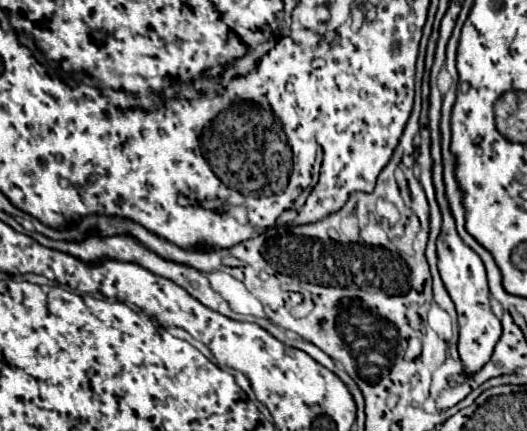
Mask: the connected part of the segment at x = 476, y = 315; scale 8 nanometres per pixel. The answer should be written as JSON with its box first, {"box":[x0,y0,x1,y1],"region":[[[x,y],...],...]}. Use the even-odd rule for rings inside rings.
{"box":[429,49,501,375],"region":[[[437,49],[435,53],[435,65],[431,69],[431,99],[433,99],[433,107],[429,109],[429,127],[431,127],[431,157],[433,157],[433,185],[435,185],[435,193],[437,193],[437,203],[441,207],[441,215],[443,215],[443,227],[441,227],[441,235],[437,239],[437,255],[439,255],[439,273],[441,279],[445,283],[445,289],[449,293],[449,297],[455,303],[457,309],[459,336],[457,348],[465,371],[471,375],[475,371],[479,371],[491,357],[495,343],[501,337],[501,321],[491,313],[489,309],[489,287],[487,287],[487,279],[485,279],[485,269],[483,269],[483,261],[479,261],[479,255],[463,243],[463,239],[459,237],[457,229],[455,229],[455,219],[449,211],[449,203],[445,197],[445,183],[443,183],[443,159],[441,159],[441,131],[439,131],[439,119],[441,119],[441,107],[439,107],[439,99],[441,93],[437,91],[435,79],[437,73],[441,69],[441,65],[445,63],[445,59],[441,57],[443,49]]]}

